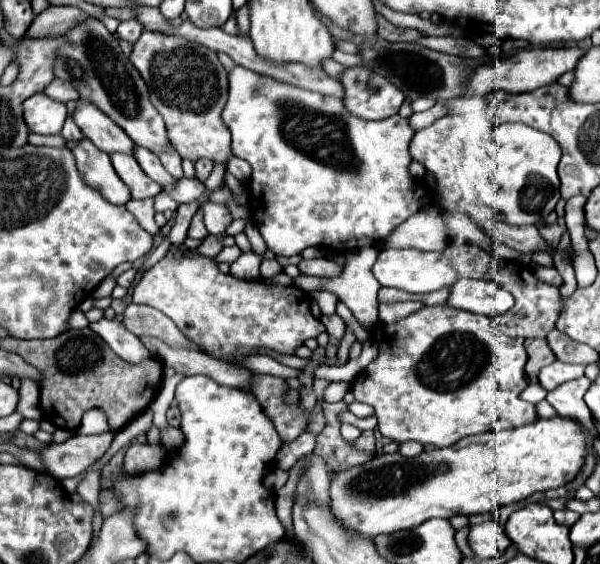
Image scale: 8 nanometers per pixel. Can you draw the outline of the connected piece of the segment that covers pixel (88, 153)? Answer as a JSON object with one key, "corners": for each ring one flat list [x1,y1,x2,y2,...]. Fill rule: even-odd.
{"corners":[[88,138,80,140,72,148,72,152,76,156,76,166,82,172,84,182,90,184,92,188,96,188,98,192,102,192,102,196,108,202,112,202,116,206,124,206,132,198,128,186,112,170,110,156,106,152,98,150]]}

